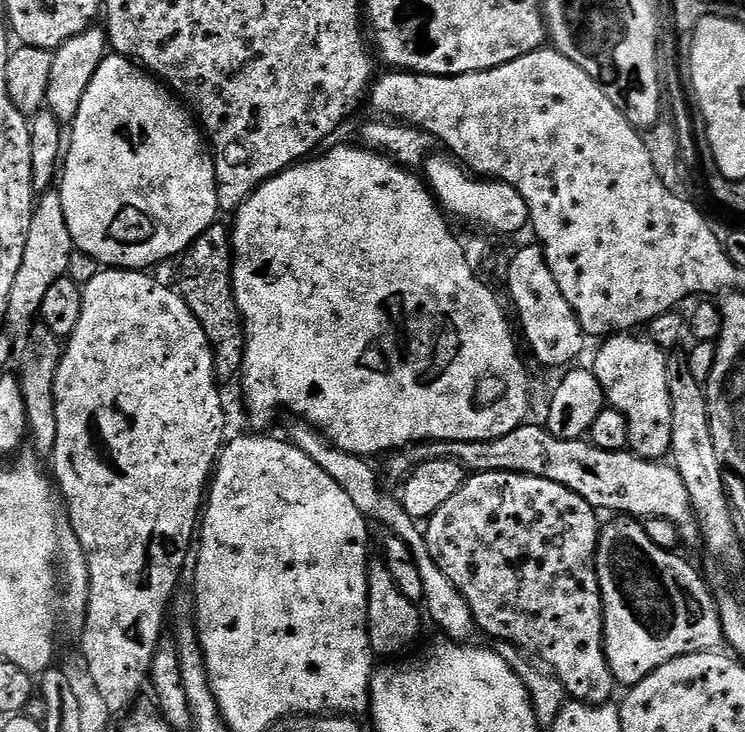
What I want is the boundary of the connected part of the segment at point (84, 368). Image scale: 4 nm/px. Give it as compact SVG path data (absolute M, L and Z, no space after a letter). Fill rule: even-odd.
M102 270L94 278L90 278L88 284L83 285L84 297L82 298L82 318L78 318L78 326L74 330L74 334L67 337L66 343L63 345L60 365L56 368L56 381L54 382L56 413L58 414L58 438L56 439L56 445L54 446L54 450L50 457L50 463L52 463L53 468L51 468L51 471L54 473L54 480L58 485L58 491L68 509L68 520L72 523L74 534L78 538L78 542L86 554L88 573L90 574L88 611L85 612L82 617L82 623L84 623L84 657L82 657L82 663L88 668L91 677L94 678L98 693L101 694L103 701L106 702L106 706L112 714L118 714L118 712L124 711L124 713L127 713L141 695L139 692L142 691L143 688L146 688L146 685L149 683L152 663L156 657L156 649L161 647L162 644L160 635L164 632L164 620L166 624L166 621L170 616L170 607L168 608L168 603L171 602L172 595L175 594L176 587L180 584L180 575L184 572L184 563L186 563L187 560L189 563L190 553L194 548L194 537L198 532L198 521L201 519L202 509L206 503L206 489L209 487L210 481L214 475L216 461L220 459L221 451L226 443L226 435L224 436L224 400L220 397L221 385L216 378L216 360L212 356L212 347L206 338L206 330L202 330L202 326L198 326L198 318L194 318L190 306L186 306L186 302L181 298L179 291L177 291L175 287L167 288L166 285L159 284L154 277L148 275L152 274L149 274L144 270Z

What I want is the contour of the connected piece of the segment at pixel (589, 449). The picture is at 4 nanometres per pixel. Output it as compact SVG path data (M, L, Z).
M526 422L502 438L462 442L461 440L425 440L387 457L388 472L392 476L407 477L416 465L427 460L453 460L469 473L478 472L521 472L538 478L550 478L574 490L578 498L586 498L590 506L601 513L619 514L624 518L668 520L686 545L698 544L700 524L690 500L682 474L671 463L644 460L631 450L611 452L594 446L587 439L563 440L554 438L543 423Z

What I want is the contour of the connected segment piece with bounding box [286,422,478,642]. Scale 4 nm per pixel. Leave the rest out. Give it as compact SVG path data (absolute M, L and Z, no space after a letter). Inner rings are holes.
M296 422L296 425L286 433L287 439L295 448L302 450L310 458L314 458L314 462L318 462L318 466L322 466L322 470L326 470L326 474L330 474L330 478L334 478L334 482L338 482L338 486L342 486L342 490L346 490L346 494L354 501L354 506L358 506L358 510L369 521L381 524L391 535L397 536L402 542L406 542L406 546L410 546L411 553L414 554L414 560L418 565L418 574L421 575L423 598L425 613L431 620L454 642L468 642L477 635L476 620L473 618L469 603L466 602L464 595L457 590L446 574L442 574L438 569L437 563L434 562L433 556L429 552L427 535L422 531L421 525L414 519L410 518L410 514L406 514L403 504L395 495L391 496L386 489L380 485L380 476L371 468L369 461L362 456L354 454L346 454L346 450L335 448L317 428L312 427L307 422Z

